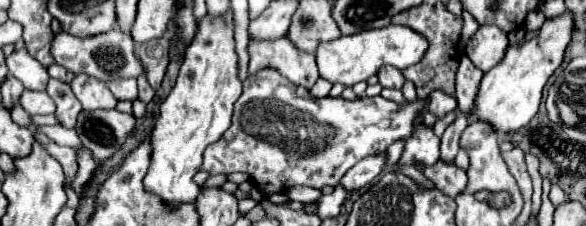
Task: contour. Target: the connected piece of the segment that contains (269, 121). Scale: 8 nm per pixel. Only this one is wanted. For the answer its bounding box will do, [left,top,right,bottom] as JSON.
[202,68,430,194]

